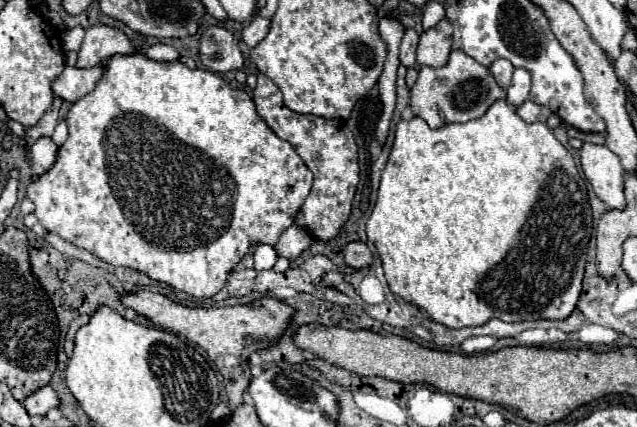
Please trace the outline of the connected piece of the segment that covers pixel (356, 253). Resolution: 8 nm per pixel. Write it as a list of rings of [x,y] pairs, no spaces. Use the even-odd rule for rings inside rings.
[[[348,243],[348,247],[344,249],[344,259],[346,265],[354,267],[354,269],[366,269],[372,263],[372,251],[368,249],[366,243]]]

